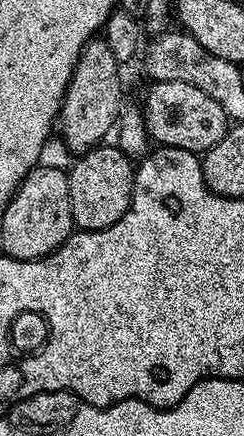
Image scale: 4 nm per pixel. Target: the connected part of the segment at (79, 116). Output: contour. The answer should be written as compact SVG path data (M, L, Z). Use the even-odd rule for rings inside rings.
M96 36L85 44L81 56L75 65L73 76L67 85L67 91L63 97L63 109L59 112L57 119L58 129L63 129L63 142L72 150L72 155L84 154L104 141L107 133L116 129L119 115L124 109L123 103L123 82L119 79L121 63L115 59L113 52L109 52L109 44L103 41L102 37Z

